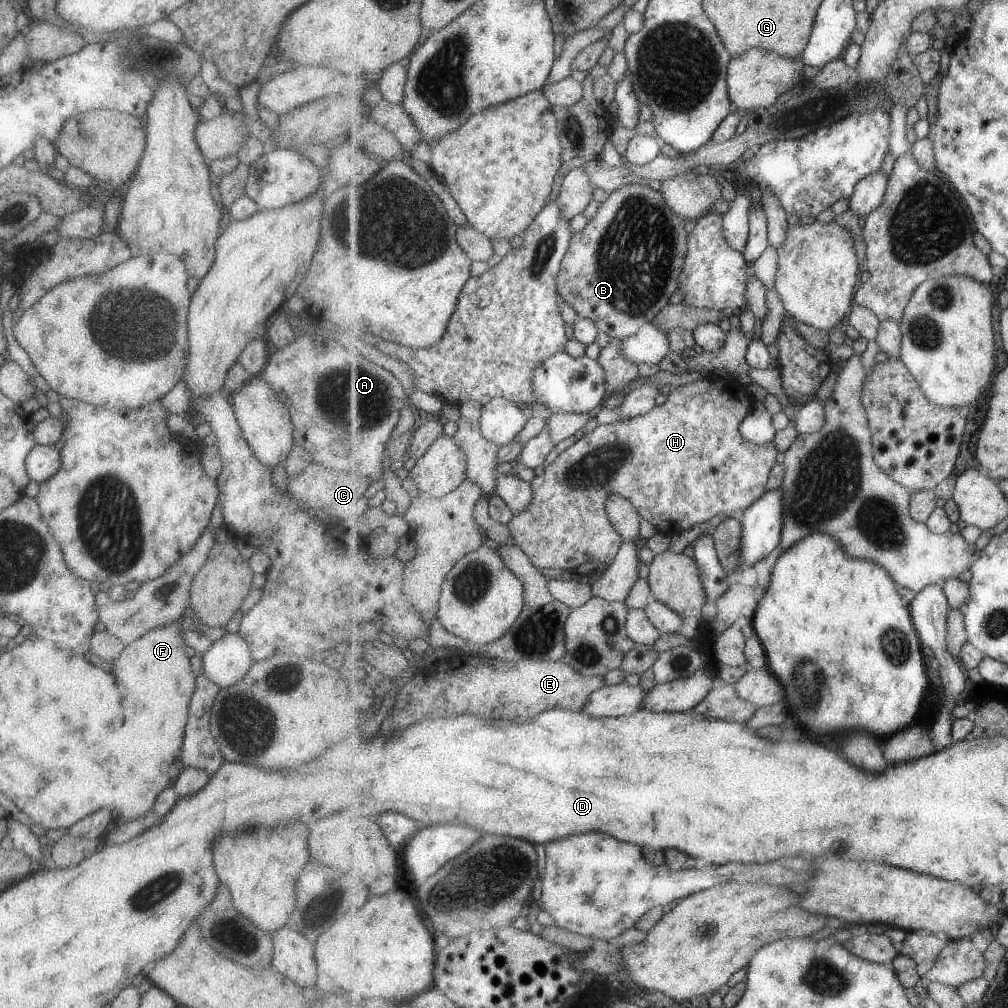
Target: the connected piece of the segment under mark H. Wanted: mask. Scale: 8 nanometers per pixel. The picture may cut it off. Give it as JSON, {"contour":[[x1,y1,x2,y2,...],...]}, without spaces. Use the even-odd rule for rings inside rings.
{"contour":[[718,373,709,374,705,378,697,380,692,384,685,384,684,386,677,387,667,396,667,400,663,405,655,406,653,410,646,414,635,416,631,419,627,418,616,424,599,425,590,434,584,434,580,440,562,452,551,465,545,467,543,474,539,474,539,476,532,480,532,502,527,509,515,514,514,518,509,522,509,525,507,525,517,546,527,554,530,563,536,565,539,569,552,568,567,570,573,575,577,572,579,566,582,566,584,563,591,563,592,561,610,566,616,560,617,552,619,552,619,548,622,548,624,540,614,528,608,516,606,501,611,492,618,493,619,496,631,500,642,520,647,520,647,522,653,524,653,526,657,528,657,532,660,535,669,536,669,538,673,535,679,535,681,532,693,528,693,526,710,521,711,518,717,516,717,514,734,517,745,512,745,510,749,509,756,501,766,496,770,473,778,464,777,454,779,454,775,442,755,445,753,442,748,442,741,435,740,425,751,413,754,402,755,400,750,393,749,386,743,384,741,379,733,380,732,378,726,378,724,375]]}

